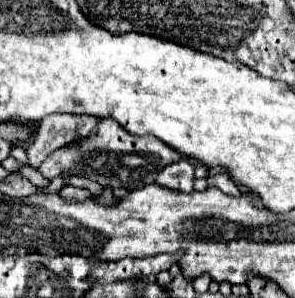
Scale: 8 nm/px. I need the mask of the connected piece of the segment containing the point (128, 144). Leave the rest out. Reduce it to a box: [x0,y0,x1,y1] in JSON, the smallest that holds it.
[42,117,196,191]

